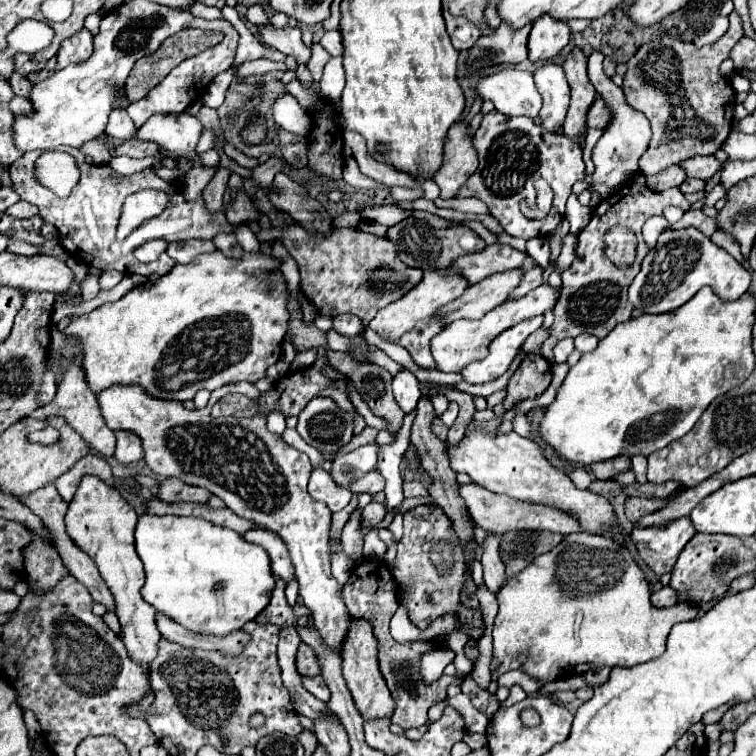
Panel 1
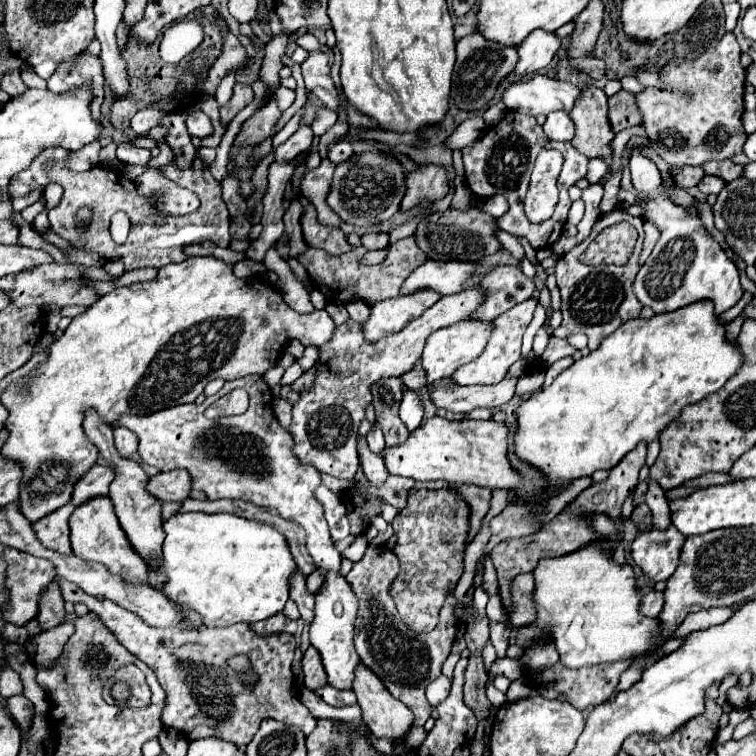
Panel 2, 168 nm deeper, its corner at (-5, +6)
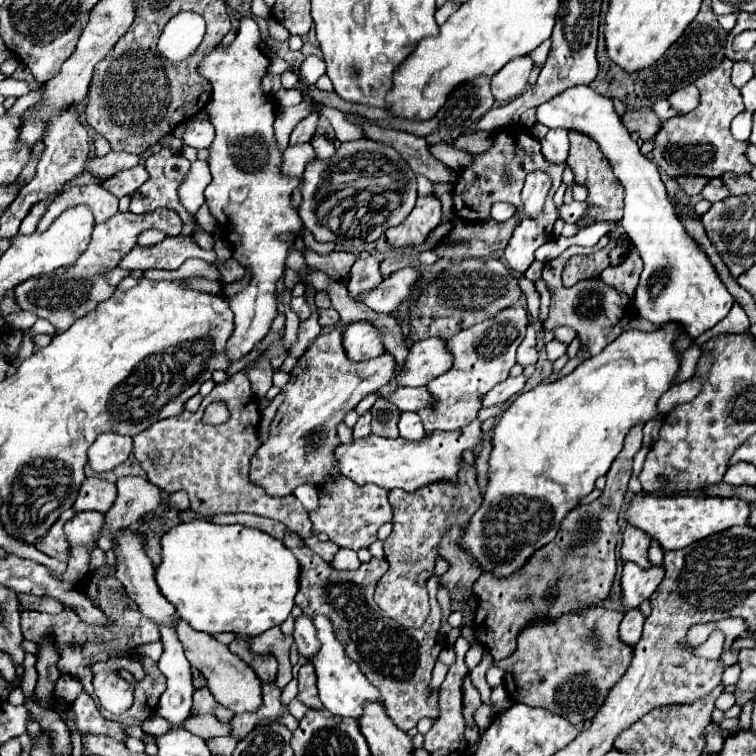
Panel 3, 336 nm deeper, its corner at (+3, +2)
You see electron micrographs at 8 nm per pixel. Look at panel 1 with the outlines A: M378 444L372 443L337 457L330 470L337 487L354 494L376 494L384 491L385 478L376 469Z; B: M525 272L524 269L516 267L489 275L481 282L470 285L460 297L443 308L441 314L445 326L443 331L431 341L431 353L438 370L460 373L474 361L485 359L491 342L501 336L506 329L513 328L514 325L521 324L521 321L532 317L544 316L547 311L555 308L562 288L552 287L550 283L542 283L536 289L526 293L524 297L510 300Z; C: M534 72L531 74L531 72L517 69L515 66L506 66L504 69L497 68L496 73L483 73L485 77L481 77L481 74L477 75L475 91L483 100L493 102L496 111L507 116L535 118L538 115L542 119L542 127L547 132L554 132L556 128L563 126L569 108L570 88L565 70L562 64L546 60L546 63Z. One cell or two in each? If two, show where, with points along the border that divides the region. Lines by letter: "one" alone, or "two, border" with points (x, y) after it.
A: two, border (375, 468), (357, 478), (348, 488)
B: two, border (509, 300), (505, 300), (491, 308), (479, 318), (459, 318), (445, 325)
C: two, border (532, 74), (534, 85), (541, 98), (541, 107), (538, 115)

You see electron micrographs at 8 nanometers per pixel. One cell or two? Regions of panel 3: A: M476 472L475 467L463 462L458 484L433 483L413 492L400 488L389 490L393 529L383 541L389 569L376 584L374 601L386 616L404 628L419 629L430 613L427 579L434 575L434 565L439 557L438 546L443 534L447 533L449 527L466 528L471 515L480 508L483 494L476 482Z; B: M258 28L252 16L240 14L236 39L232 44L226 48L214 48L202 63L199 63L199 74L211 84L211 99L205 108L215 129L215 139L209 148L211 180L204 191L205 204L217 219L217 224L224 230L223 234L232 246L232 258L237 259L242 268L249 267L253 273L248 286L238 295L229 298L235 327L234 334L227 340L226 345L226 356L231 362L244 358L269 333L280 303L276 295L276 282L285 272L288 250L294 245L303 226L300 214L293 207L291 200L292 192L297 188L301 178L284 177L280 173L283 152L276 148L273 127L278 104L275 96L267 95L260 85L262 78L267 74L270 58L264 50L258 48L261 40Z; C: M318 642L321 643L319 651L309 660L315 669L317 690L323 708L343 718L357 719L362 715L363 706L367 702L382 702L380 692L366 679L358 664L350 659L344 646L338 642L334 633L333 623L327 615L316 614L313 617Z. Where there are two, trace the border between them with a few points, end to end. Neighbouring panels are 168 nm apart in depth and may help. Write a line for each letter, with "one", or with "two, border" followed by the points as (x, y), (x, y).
A: one
B: one
C: one

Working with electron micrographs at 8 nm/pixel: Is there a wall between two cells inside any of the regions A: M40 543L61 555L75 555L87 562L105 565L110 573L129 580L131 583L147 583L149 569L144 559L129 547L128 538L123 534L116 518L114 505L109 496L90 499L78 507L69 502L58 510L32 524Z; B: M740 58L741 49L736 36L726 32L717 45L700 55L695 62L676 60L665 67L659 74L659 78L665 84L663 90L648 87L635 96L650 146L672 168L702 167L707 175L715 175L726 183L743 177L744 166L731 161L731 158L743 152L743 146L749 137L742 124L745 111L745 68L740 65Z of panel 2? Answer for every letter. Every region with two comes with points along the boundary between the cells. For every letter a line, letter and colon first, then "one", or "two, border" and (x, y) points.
A: two, border (76, 507), (68, 519), (68, 536), (73, 553)
B: two, border (730, 159), (713, 159), (700, 166)

